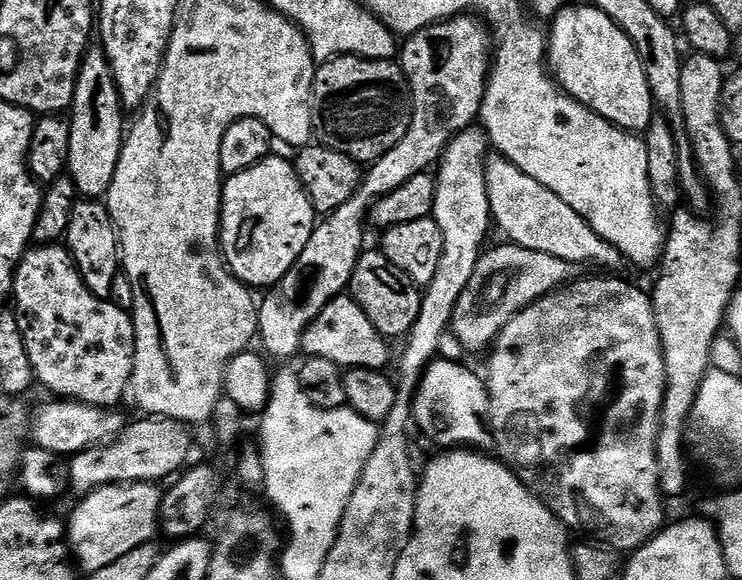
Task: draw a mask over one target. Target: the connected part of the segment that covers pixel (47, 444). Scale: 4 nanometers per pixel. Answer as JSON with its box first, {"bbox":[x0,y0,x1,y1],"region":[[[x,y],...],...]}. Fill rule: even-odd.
{"bbox":[30,399,126,458],"region":[[[57,399],[56,404],[46,404],[34,412],[30,420],[30,440],[42,450],[50,450],[54,454],[71,458],[77,452],[85,452],[88,448],[99,448],[116,439],[126,427],[126,419],[120,410],[95,408],[89,404],[77,404],[75,400]]]}

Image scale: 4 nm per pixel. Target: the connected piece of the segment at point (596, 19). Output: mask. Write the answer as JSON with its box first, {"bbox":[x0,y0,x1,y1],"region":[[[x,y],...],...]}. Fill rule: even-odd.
{"bbox":[546,3,654,133],"region":[[[569,3],[551,21],[546,63],[560,87],[578,103],[626,132],[643,133],[652,121],[654,101],[638,50],[603,10],[588,4]]]}

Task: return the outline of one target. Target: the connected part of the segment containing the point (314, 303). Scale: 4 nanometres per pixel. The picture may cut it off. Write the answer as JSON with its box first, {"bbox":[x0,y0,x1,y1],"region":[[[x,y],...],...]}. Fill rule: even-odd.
{"bbox":[258,14,494,362],"region":[[[465,14],[463,16],[454,16],[451,20],[444,20],[440,24],[432,24],[428,28],[423,28],[418,30],[413,34],[413,36],[407,37],[403,41],[402,47],[399,49],[398,63],[400,69],[404,71],[405,78],[408,79],[408,85],[412,91],[412,121],[410,122],[410,130],[402,138],[402,142],[398,142],[398,146],[394,146],[385,154],[382,158],[378,158],[376,163],[371,165],[363,173],[360,189],[358,189],[355,194],[350,198],[350,202],[346,202],[342,206],[338,206],[338,210],[327,213],[317,223],[316,228],[312,231],[312,237],[310,242],[306,242],[306,250],[302,250],[302,254],[298,258],[298,262],[294,262],[294,266],[288,271],[285,276],[279,280],[278,283],[272,285],[271,288],[267,289],[266,295],[268,296],[263,301],[262,299],[258,304],[258,340],[259,343],[264,343],[263,351],[267,353],[273,361],[284,360],[280,362],[288,362],[292,355],[295,352],[299,353],[301,351],[300,343],[304,337],[304,331],[310,326],[310,322],[314,322],[314,318],[318,318],[318,314],[323,310],[334,297],[341,295],[351,285],[352,275],[356,269],[356,263],[360,257],[361,252],[365,251],[366,244],[364,244],[364,223],[367,225],[370,220],[370,209],[381,196],[390,194],[394,190],[398,190],[398,186],[402,186],[402,182],[410,182],[410,178],[414,178],[420,172],[427,172],[439,161],[440,157],[444,155],[444,152],[448,148],[449,142],[455,138],[456,135],[460,132],[464,132],[467,128],[473,127],[477,123],[480,107],[484,104],[484,91],[488,88],[488,74],[490,71],[490,65],[494,60],[494,36],[490,31],[489,25],[485,23],[483,19],[477,18],[472,14]]]}

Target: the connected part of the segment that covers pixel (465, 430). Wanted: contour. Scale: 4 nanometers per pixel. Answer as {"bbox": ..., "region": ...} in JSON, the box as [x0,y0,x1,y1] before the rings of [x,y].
{"bbox":[412,358,494,450],"region":[[[443,358],[433,360],[424,371],[412,402],[415,427],[420,427],[426,439],[441,444],[444,450],[488,450],[494,444],[488,418],[488,389],[485,381],[481,377],[479,380],[466,365]]]}

